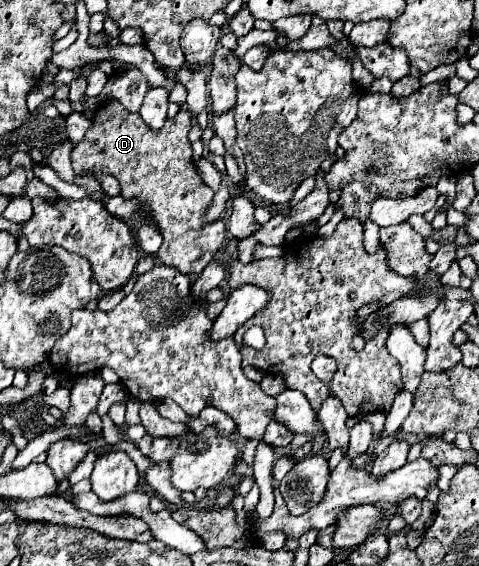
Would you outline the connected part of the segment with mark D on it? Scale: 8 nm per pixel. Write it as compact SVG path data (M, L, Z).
M104 102L96 110L92 122L94 124L88 128L86 136L70 152L74 174L98 172L116 176L120 182L120 196L126 200L138 200L144 206L128 220L132 234L140 230L144 218L152 220L164 238L158 250L158 260L182 274L200 274L222 248L226 240L226 224L222 220L216 220L210 226L202 224L202 214L214 192L200 180L192 162L192 148L188 142L192 114L182 108L174 118L166 120L160 132L156 132L148 128L138 114L120 108L118 102Z

